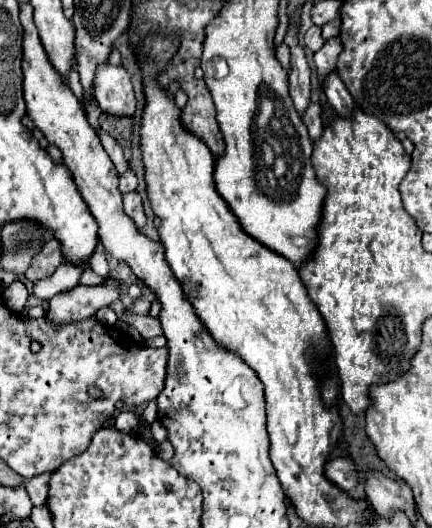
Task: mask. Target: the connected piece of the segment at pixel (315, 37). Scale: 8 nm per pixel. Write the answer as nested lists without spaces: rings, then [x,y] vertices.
[[[312,26],[308,32],[306,32],[306,46],[312,50],[312,52],[318,52],[322,46],[324,46],[324,38],[322,38],[322,28],[320,26]]]

